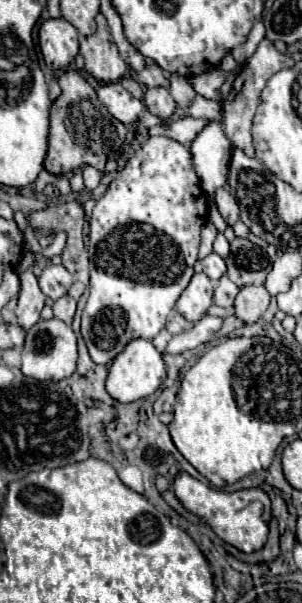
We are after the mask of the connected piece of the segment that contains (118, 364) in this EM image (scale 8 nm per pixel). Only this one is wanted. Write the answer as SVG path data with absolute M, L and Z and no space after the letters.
M133 339L113 361L107 377L107 391L121 403L131 403L155 393L167 379L167 365L163 355L147 339Z

